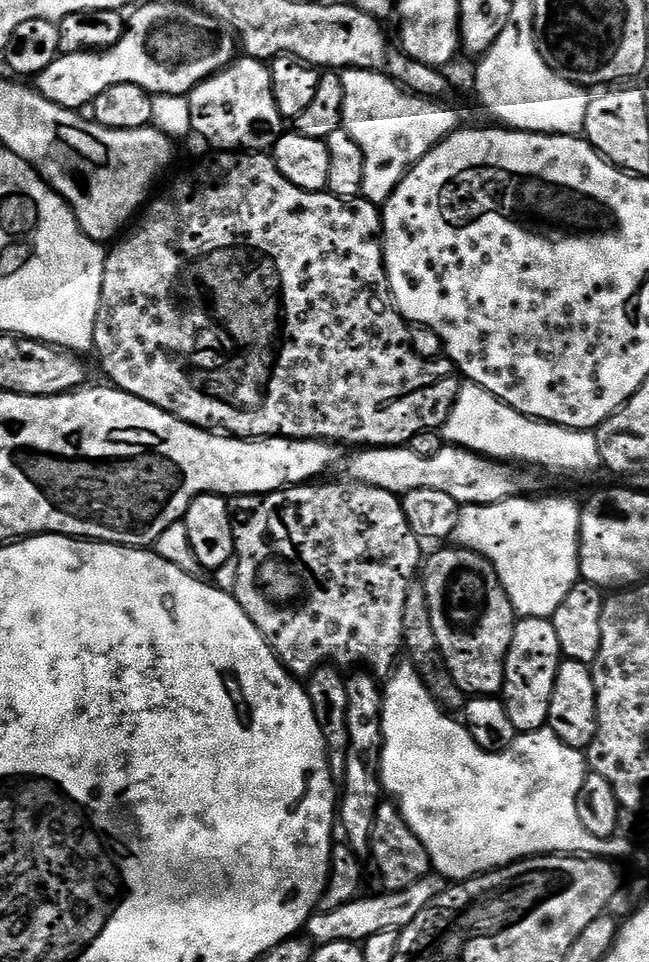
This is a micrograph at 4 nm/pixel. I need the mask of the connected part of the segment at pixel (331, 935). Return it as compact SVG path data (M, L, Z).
M429 874L414 882L414 886L406 886L406 890L384 890L381 891L381 896L360 894L345 904L336 904L334 910L317 910L308 919L307 939L313 945L319 946L330 942L363 942L374 938L374 934L382 934L382 930L400 932L406 926L410 926L410 922L414 922L414 918L418 918L418 914L422 914L422 910L426 910L445 887L445 881L441 877Z

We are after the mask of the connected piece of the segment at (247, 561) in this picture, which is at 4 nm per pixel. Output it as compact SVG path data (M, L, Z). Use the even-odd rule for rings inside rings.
M341 478L341 480L332 480L329 484L325 482L309 482L306 484L293 484L290 488L283 488L277 492L268 492L265 496L234 496L231 497L230 507L232 510L232 525L234 526L234 542L236 543L236 555L234 557L234 569L236 568L236 588L234 587L234 595L236 601L242 606L242 610L246 610L246 614L254 626L258 626L258 630L266 638L268 645L276 652L276 657L283 662L285 668L297 678L307 678L316 671L317 668L323 668L329 662L333 665L339 666L341 669L348 670L351 664L360 664L356 666L363 666L367 671L371 672L377 678L387 678L392 675L398 661L402 656L402 649L404 648L404 631L402 630L402 610L406 610L406 594L409 588L413 587L415 578L422 568L422 555L420 556L420 547L422 541L420 537L414 534L414 530L410 526L410 522L406 518L406 510L404 509L401 497L390 490L382 490L378 486L370 484L360 484L357 480L349 480Z

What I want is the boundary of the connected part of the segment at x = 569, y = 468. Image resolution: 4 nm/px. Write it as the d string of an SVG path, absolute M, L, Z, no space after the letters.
M471 382L461 387L444 423L442 435L449 445L457 448L468 448L494 460L530 464L541 470L557 468L560 472L592 472L602 464L595 431L567 428L524 416L494 394L482 390L482 386Z

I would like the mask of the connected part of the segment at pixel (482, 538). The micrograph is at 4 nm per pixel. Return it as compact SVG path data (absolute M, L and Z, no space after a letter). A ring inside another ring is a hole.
M516 496L493 504L466 504L461 507L458 526L451 539L459 547L481 552L492 563L517 617L552 617L562 606L566 594L581 579L580 574L580 513L581 505L568 496L544 496L535 498Z

